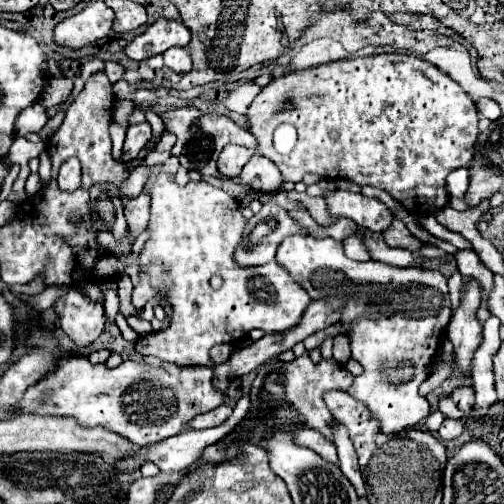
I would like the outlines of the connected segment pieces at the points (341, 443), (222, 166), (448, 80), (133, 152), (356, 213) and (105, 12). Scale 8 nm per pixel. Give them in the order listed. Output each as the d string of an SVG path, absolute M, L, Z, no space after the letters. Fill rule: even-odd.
M338 423L338 429L334 433L334 445L338 449L338 465L342 469L342 473L350 479L350 483L354 485L358 497L366 497L366 489L364 489L364 481L360 475L360 467L358 467L358 459L356 459L356 451L352 447L352 441L348 437L346 427L342 427Z
M226 145L218 157L218 171L220 175L232 179L238 177L242 167L248 163L250 153L246 147L238 147L238 145Z
M390 53L390 55L372 55L372 57L362 57L362 59L350 59L350 61L334 61L334 63L324 63L318 67L310 67L304 71L292 71L286 73L278 79L272 79L262 91L260 95L252 101L248 113L248 125L250 125L250 133L258 139L258 151L262 155L266 155L268 159L278 167L280 173L284 175L286 181L302 181L302 177L306 173L314 173L320 175L324 179L348 179L354 181L358 185L372 185L378 189L384 189L386 193L390 193L390 197L398 203L402 203L402 207L406 211L410 211L416 219L428 217L428 215L436 215L440 209L444 209L448 205L448 191L446 191L446 177L448 173L452 173L454 169L460 167L468 167L472 155L474 155L474 143L478 137L478 111L474 101L468 97L468 93L446 73L442 73L438 67L434 67L432 63L418 59L410 53ZM288 123L295 127L297 131L297 141L294 148L287 154L282 154L275 149L273 134L278 125Z
M136 123L128 127L126 133L126 141L124 141L124 151L122 151L122 161L130 163L132 159L138 157L138 153L144 149L144 145L148 143L148 139L152 139L152 129L150 125L144 123Z
M327 188L322 190L330 213L338 217L348 217L356 221L360 227L384 231L392 221L390 209L378 199L368 199L362 193L344 190L327 191Z
M94 1L80 13L66 17L54 29L54 41L80 49L110 33L114 11L104 1Z

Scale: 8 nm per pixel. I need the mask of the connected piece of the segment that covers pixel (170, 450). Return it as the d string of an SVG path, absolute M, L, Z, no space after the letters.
M244 395L244 397L236 403L234 413L228 417L226 423L222 423L222 425L218 425L218 427L212 427L212 429L202 429L202 431L196 431L196 429L190 429L190 427L188 427L188 429L182 431L180 435L168 437L168 439L164 439L164 441L160 441L160 443L156 443L156 445L152 445L152 447L142 447L144 451L140 449L140 453L136 453L134 457L116 461L116 469L120 469L120 471L132 471L132 469L140 467L144 461L154 461L162 471L184 471L184 469L188 467L188 463L192 463L192 461L196 461L196 459L200 457L200 453L204 451L206 445L212 445L212 443L216 443L218 439L222 439L224 435L228 435L228 433L244 419L244 415L248 413L248 407L250 407L250 399L248 399L248 395Z

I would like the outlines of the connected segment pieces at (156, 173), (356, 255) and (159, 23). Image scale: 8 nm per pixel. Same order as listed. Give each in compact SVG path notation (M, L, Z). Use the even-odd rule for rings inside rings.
M152 165L150 177L144 185L144 191L150 195L150 221L146 231L150 233L144 249L140 251L140 265L138 265L138 285L132 291L132 303L136 309L142 309L144 303L156 299L168 299L172 305L172 327L164 333L151 332L141 336L135 343L136 353L142 356L156 355L164 361L172 361L176 365L212 365L208 351L216 343L224 343L230 339L242 339L248 335L250 329L262 329L266 333L286 331L294 327L304 313L306 305L310 303L310 295L296 285L296 281L284 271L280 265L264 265L264 267L240 267L234 261L234 251L242 241L242 231L246 225L246 217L240 213L240 203L230 197L220 187L214 187L206 181L188 181L184 187L176 183L176 175L164 171L164 165ZM160 261L172 279L170 287L154 289L150 285L150 263ZM220 275L222 287L212 289L210 277Z
M350 235L350 237L344 239L344 252L350 259L358 259L358 261L370 259L370 257L368 257L368 251L366 251L366 247L364 247L364 243L362 243L356 235Z
M154 19L142 35L136 35L126 47L124 53L130 59L142 61L154 53L164 53L170 47L186 47L190 41L190 31L182 21L174 19Z

